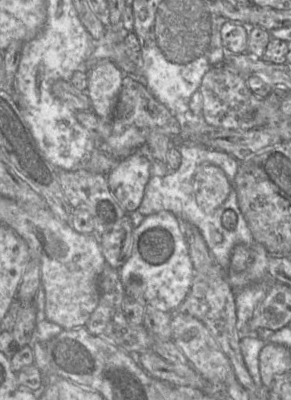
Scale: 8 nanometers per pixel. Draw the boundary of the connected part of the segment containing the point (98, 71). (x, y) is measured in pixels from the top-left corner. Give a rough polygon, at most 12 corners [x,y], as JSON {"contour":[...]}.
{"contour":[[114,62],[88,72],[91,110],[112,119],[124,73]]}

